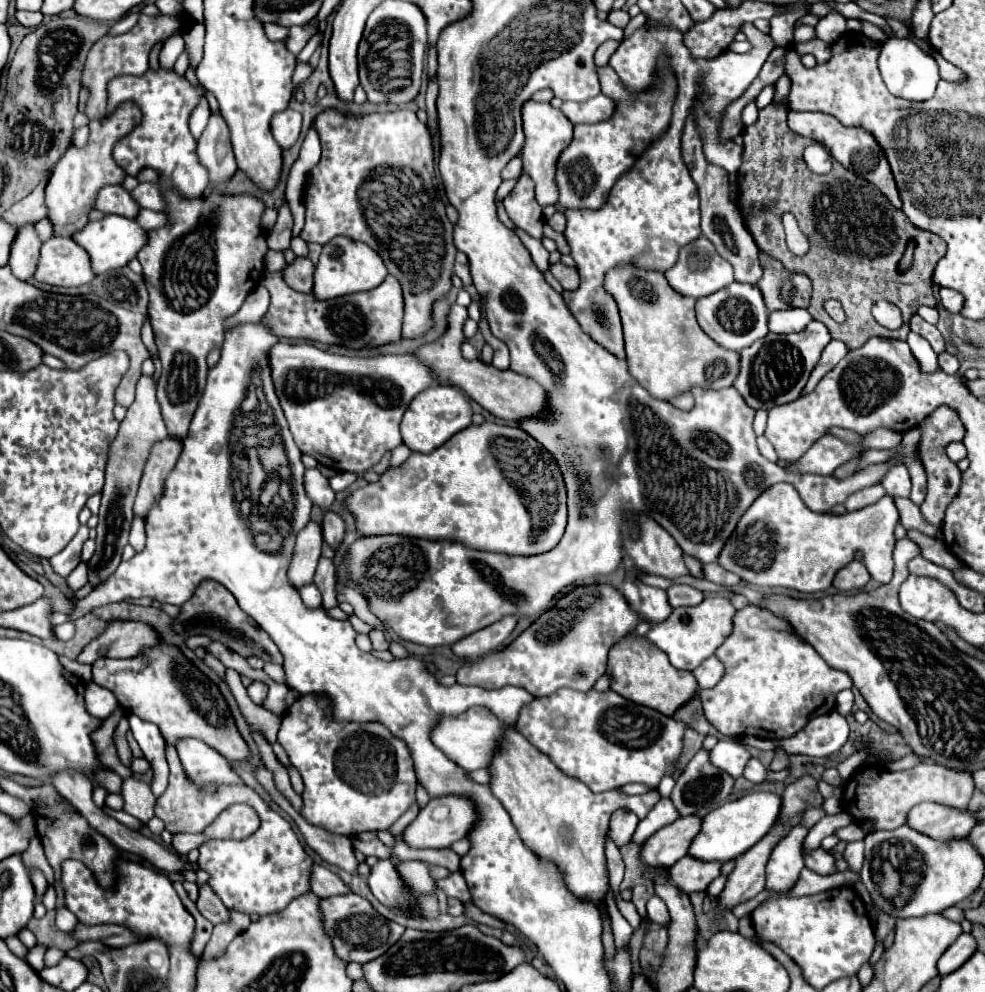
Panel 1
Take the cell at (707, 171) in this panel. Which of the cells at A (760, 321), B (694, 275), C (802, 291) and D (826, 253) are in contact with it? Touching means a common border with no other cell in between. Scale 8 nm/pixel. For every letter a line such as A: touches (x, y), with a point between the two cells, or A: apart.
A: touches (744, 282)
B: touches (720, 255)
C: touches (761, 267)
D: touches (746, 227)

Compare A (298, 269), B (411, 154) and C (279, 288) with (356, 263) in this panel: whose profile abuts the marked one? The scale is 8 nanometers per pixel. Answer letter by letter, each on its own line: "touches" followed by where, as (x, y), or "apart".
A: touches (312, 279)
B: touches (362, 242)
C: touches (348, 294)

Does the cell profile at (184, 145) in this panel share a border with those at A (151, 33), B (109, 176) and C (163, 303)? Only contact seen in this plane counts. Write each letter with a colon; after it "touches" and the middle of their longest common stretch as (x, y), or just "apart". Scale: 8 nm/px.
A: touches (113, 78)
B: touches (122, 135)
C: touches (179, 191)

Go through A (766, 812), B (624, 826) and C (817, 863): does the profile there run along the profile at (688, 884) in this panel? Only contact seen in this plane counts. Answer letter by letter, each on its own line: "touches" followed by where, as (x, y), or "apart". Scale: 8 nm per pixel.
A: touches (704, 861)
B: apart
C: apart

